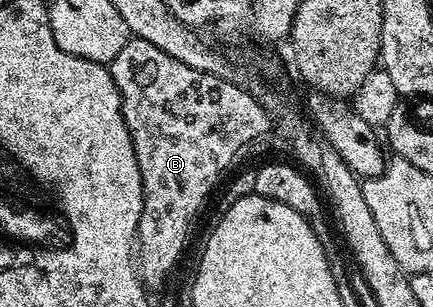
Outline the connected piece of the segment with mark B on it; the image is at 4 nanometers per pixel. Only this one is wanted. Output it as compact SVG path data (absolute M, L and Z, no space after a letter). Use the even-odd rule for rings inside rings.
M130 39L127 41L125 50L117 54L110 64L111 77L121 94L121 106L123 107L123 117L125 126L131 135L133 150L137 158L137 166L141 170L141 182L143 183L143 209L139 219L139 230L137 233L137 267L139 279L143 281L148 289L154 290L163 284L163 279L175 268L175 263L179 260L179 255L183 252L183 247L187 244L187 239L191 236L191 223L195 220L195 215L203 208L203 203L207 200L207 195L215 188L215 183L219 180L219 175L230 166L235 160L235 155L242 150L246 144L251 144L254 140L259 140L267 131L272 131L273 121L263 107L257 103L252 96L233 82L225 82L221 78L213 78L213 74L201 74L201 70L193 70L193 66L185 66L185 62L177 62L177 58L169 58L165 50L157 50L153 42Z

